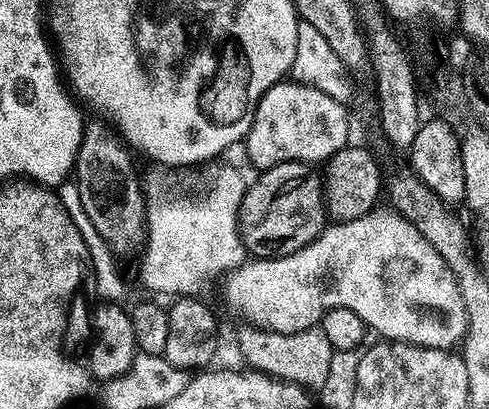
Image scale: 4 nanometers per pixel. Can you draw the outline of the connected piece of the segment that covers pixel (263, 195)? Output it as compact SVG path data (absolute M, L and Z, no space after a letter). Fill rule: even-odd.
M288 160L277 164L274 168L264 169L258 176L261 177L254 184L252 181L246 187L245 197L237 215L237 229L250 257L272 260L275 256L290 256L325 231L327 227L325 189L322 173L316 167L300 164L298 160Z

